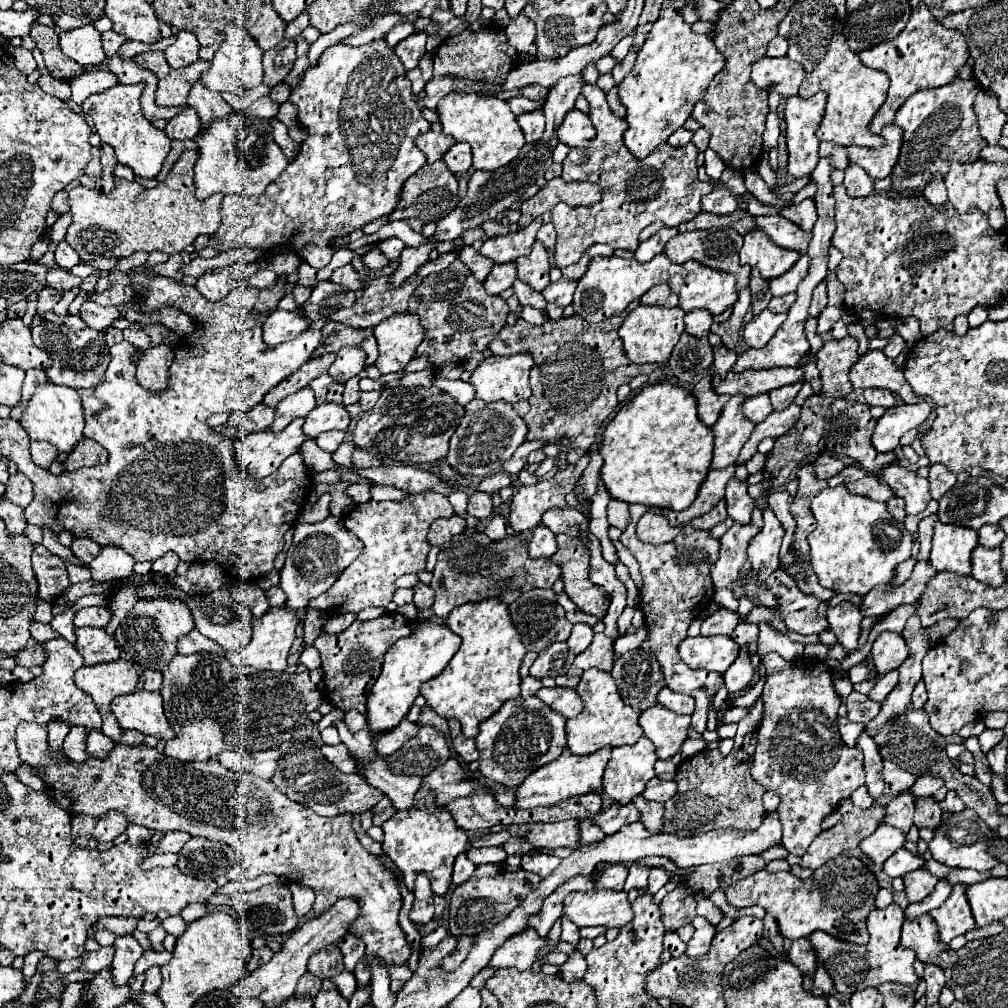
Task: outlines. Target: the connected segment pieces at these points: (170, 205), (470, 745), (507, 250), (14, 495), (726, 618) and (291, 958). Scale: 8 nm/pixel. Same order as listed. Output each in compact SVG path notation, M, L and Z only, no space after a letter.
M183 151L173 171L155 189L143 189L135 181L115 179L115 187L105 195L83 185L69 191L73 223L67 229L65 241L77 251L81 261L129 257L135 251L163 251L167 255L181 253L199 235L213 235L219 225L219 205L223 193L213 193L205 201L195 197L193 165L199 159L197 151Z
M449 719L449 727L451 727L451 739L453 739L453 747L455 751L461 755L461 759L465 763L471 763L479 757L479 751L475 747L475 739L467 739L461 733L461 725L457 719Z
M537 217L531 225L527 225L525 229L519 229L517 233L509 233L503 237L491 237L483 243L481 255L493 259L495 263L511 263L519 257L525 257L531 253L531 245L541 225L543 221L541 217Z
M15 473L7 481L5 497L21 507L27 507L33 501L33 483L23 473Z
M721 609L719 613L707 617L701 625L701 635L711 637L711 635L731 635L733 629L739 623L739 613L733 613L729 609Z
M343 897L339 899L335 905L331 905L325 913L309 919L307 923L303 923L299 929L295 929L287 941L281 945L281 949L273 955L273 959L265 965L261 965L259 969L255 969L253 973L249 973L247 977L243 977L231 991L241 997L241 999L247 999L247 997L257 997L265 1007L275 1007L275 1005L281 1005L285 999L289 999L293 993L295 993L295 985L299 981L299 977L307 971L307 959L331 945L331 943L337 943L345 933L347 929L351 927L351 923L359 917L359 903L353 899L353 897Z

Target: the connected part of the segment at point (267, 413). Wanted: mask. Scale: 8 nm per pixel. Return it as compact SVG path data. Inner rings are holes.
M259 403L255 409L247 413L235 413L229 419L229 425L235 425L239 431L267 431L275 421L275 409Z

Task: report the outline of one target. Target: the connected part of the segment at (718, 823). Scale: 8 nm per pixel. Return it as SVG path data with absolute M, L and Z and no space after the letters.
M705 749L705 751L697 753L695 757L685 759L675 773L675 781L679 785L679 791L671 801L665 803L665 829L667 829L667 833L695 835L695 833L705 833L705 831L723 829L723 827L757 829L767 813L763 809L763 801L761 801L761 797L767 789L751 777L747 761L749 761L749 755L743 749L733 751L727 757L723 757L719 749Z

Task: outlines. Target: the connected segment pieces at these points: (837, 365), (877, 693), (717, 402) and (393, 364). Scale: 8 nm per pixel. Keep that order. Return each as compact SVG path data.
M851 335L843 339L829 339L817 353L817 367L821 371L821 395L847 397L853 391L849 371L859 361L857 339Z
M891 671L891 673L887 673L887 675L883 675L881 679L879 679L879 683L871 689L871 693L869 693L869 697L873 699L873 701L877 701L877 703L883 703L885 699L887 699L887 695L895 689L895 681L897 681L897 677L895 677L895 671Z
M707 373L695 387L693 387L693 395L697 397L697 405L699 405L699 417L707 427L713 427L713 423L719 419L719 413L723 409L723 405L729 401L727 395L719 395L713 391L711 385L713 375Z
M395 313L381 321L373 331L379 345L375 367L381 373L403 371L415 357L419 343L425 339L425 329L421 327L419 317L411 313Z

